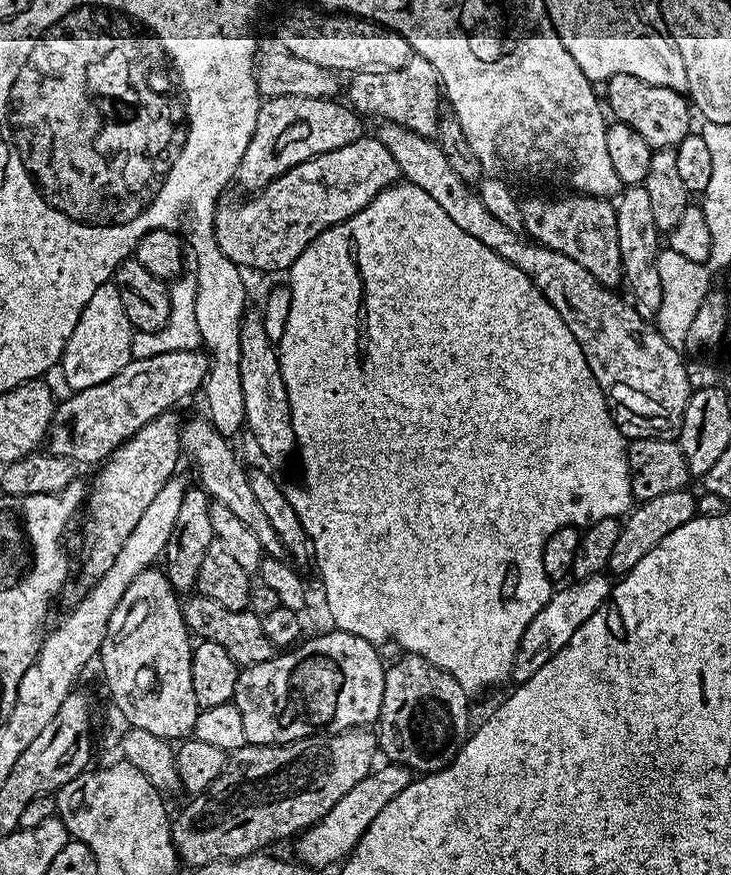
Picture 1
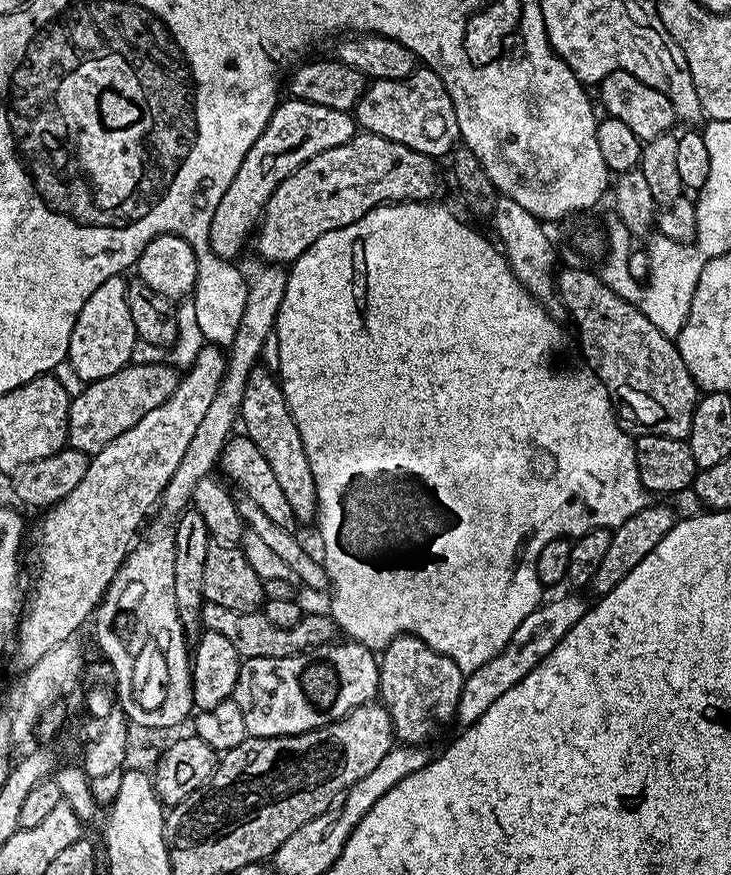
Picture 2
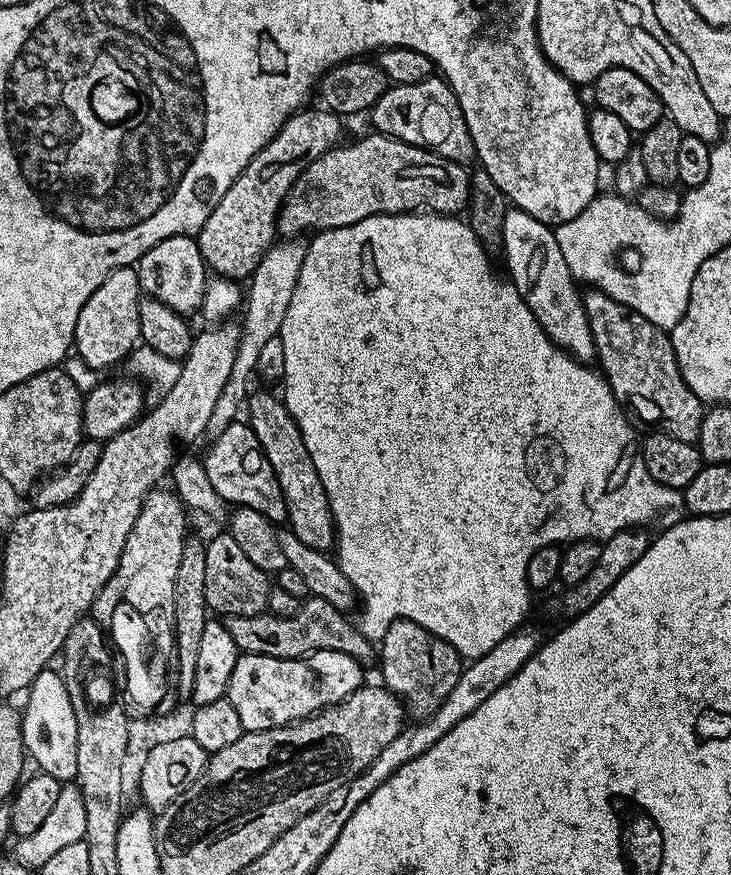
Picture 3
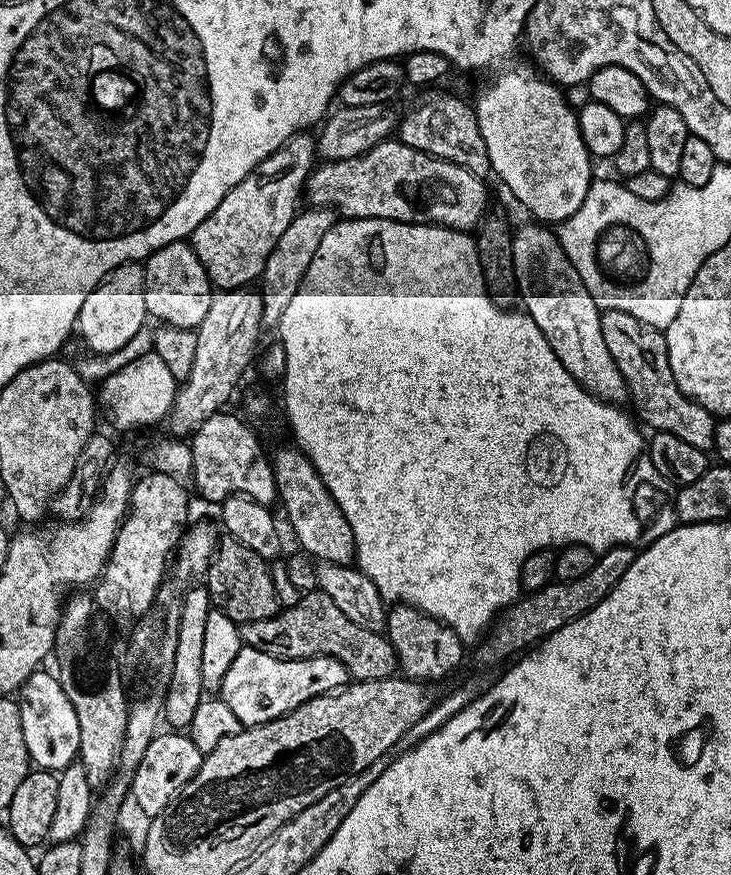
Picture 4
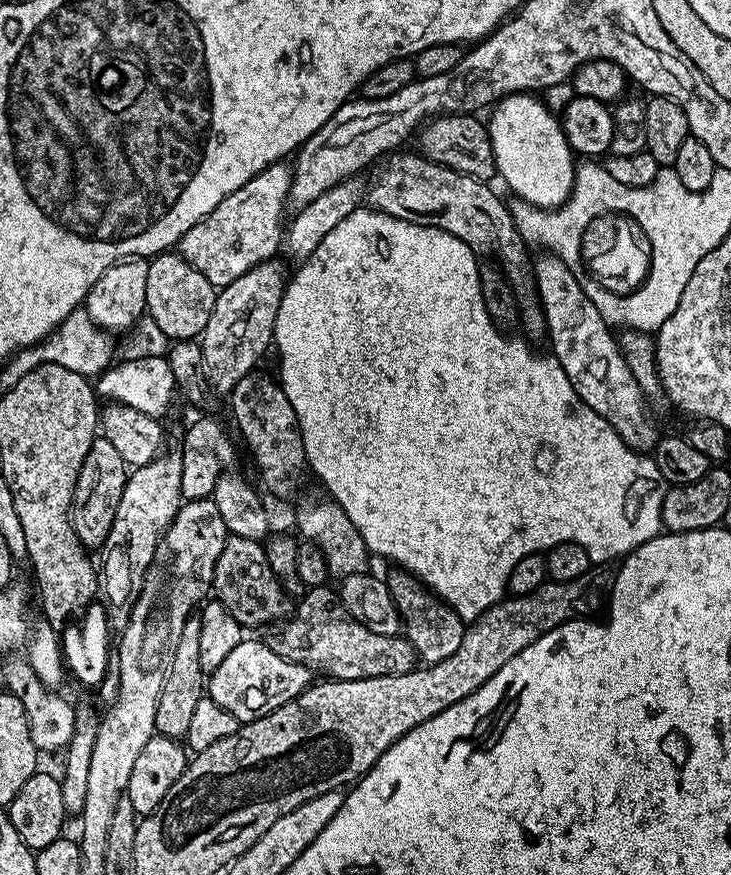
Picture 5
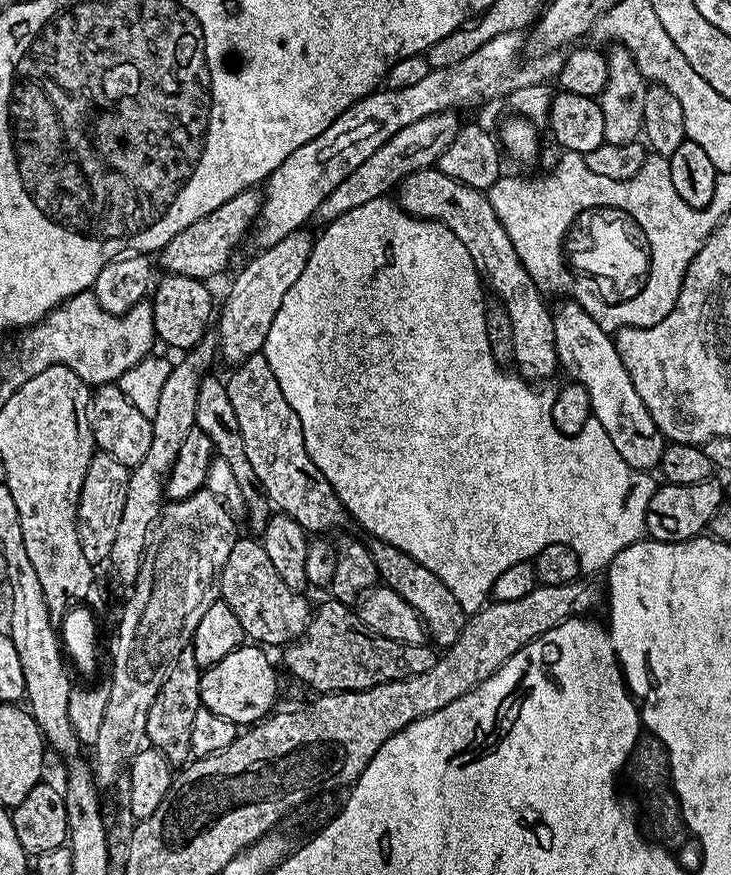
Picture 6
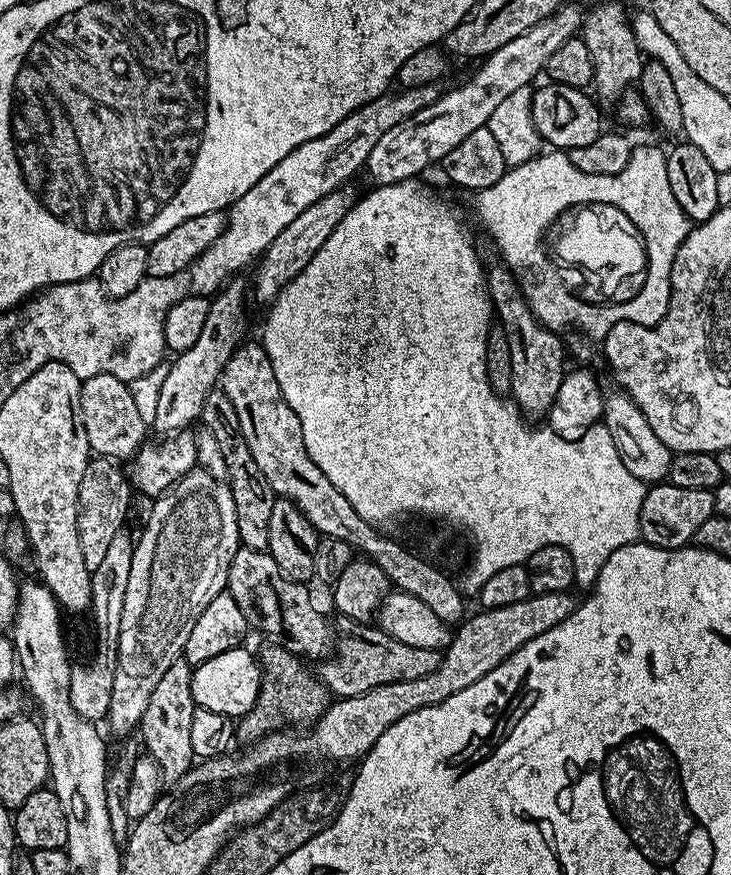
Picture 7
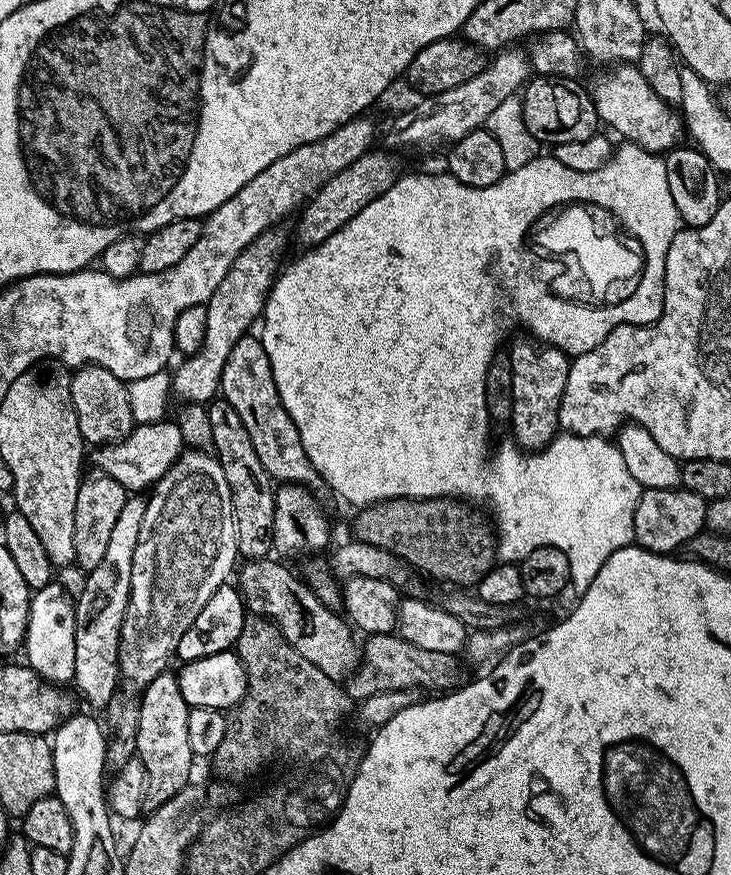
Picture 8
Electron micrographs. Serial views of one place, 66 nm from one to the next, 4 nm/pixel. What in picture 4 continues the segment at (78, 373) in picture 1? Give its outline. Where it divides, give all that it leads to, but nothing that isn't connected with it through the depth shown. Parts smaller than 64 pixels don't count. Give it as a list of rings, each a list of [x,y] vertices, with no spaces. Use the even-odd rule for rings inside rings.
[[[143,263],[120,264],[109,272],[104,280],[82,302],[78,321],[78,336],[88,343],[87,351],[92,354],[110,354],[125,346],[138,330],[145,327],[149,319],[144,293]]]

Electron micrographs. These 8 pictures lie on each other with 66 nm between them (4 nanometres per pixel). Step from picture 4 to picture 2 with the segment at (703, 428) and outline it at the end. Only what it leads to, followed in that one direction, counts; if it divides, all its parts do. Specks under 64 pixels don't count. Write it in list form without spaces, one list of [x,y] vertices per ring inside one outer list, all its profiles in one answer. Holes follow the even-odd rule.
[[[568,268],[562,272],[558,276],[558,295],[563,311],[568,311],[576,319],[576,332],[580,335],[579,351],[602,386],[606,386],[619,415],[629,425],[637,424],[639,431],[649,436],[687,440],[690,426],[694,422],[698,389],[690,370],[686,370],[686,362],[682,362],[682,354],[676,348],[674,340],[658,330],[658,326],[654,326],[635,304],[614,294],[614,290],[610,290],[608,283],[597,273],[595,276],[584,268]]]

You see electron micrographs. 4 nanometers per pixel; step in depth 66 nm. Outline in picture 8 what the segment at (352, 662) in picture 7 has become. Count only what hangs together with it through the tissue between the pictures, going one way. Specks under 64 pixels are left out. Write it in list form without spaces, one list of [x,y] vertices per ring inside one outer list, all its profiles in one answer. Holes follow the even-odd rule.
[[[398,634],[369,635],[362,644],[360,667],[348,677],[346,691],[353,701],[359,702],[370,698],[374,692],[402,690],[415,693],[416,688],[448,690],[457,683],[455,680],[460,676],[458,661],[456,656],[450,654],[437,654],[435,650],[421,650],[420,647],[414,646],[414,642],[406,642]]]

